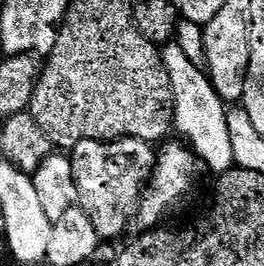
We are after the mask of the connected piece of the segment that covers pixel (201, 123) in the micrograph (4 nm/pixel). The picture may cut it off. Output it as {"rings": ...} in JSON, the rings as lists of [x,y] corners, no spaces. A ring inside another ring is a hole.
{"rings":[[[170,42],[161,49],[161,56],[167,72],[170,74],[173,92],[173,115],[175,129],[192,148],[197,157],[214,174],[226,172],[233,167],[234,156],[230,132],[228,132],[228,108],[218,95],[216,88],[203,67],[188,56],[177,42]]]}

